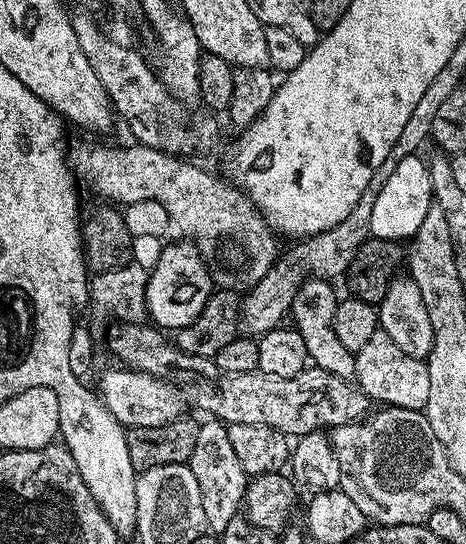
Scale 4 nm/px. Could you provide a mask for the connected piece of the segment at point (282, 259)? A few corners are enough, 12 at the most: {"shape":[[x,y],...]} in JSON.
{"shape":[[371,178],[339,224],[278,255],[242,301],[242,329],[280,327],[311,273],[348,273],[386,182]]}

